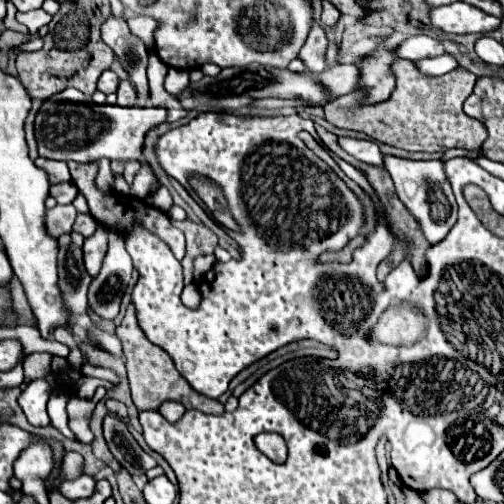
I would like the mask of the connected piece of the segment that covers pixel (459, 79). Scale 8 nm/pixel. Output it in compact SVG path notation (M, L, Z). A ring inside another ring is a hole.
M402 58L392 64L392 72L396 74L396 90L388 102L380 106L356 106L356 110L352 110L350 106L356 102L356 92L350 92L344 98L328 102L328 106L324 106L324 118L336 128L364 132L376 142L408 152L434 154L450 148L464 148L476 156L482 156L482 142L486 140L484 124L468 118L462 110L464 100L470 96L476 84L476 76L472 72L458 68L444 76L428 78L418 72L414 62Z

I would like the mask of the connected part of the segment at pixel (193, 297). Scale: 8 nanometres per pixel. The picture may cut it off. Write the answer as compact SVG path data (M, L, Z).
M196 284L184 286L184 292L182 292L182 302L184 302L188 308L194 308L194 306L200 302L200 292L198 292Z

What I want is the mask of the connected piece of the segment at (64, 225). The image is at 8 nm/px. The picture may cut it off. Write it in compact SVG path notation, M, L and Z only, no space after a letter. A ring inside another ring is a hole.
M54 206L52 210L46 212L44 216L44 224L46 224L46 232L52 238L60 238L62 234L70 234L72 232L72 224L76 220L76 208L74 206Z

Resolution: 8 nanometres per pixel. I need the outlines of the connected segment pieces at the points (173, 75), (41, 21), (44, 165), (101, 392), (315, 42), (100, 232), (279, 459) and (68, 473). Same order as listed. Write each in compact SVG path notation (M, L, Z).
M170 68L168 74L166 74L166 80L164 80L164 88L170 94L180 94L180 90L184 86L188 86L188 82L190 82L190 72L188 70L174 70L174 68Z
M40 8L40 10L32 10L32 12L18 12L18 14L16 14L16 20L22 22L22 24L30 30L32 36L36 36L38 30L52 20L52 16L46 14L46 12Z
M36 158L36 166L42 168L48 174L48 182L50 184L58 184L58 182L70 180L66 162L56 162L56 160L48 160L48 158Z
M98 388L92 396L92 400L82 400L74 394L70 394L70 400L68 400L68 426L70 430L74 432L76 440L78 442L84 442L84 444L90 444L92 442L92 432L90 432L90 416L92 416L92 410L94 406L106 396L106 390L104 388Z
M314 22L312 30L310 30L310 36L308 36L306 44L302 46L302 50L298 54L298 58L304 62L308 72L320 74L326 68L326 60L324 60L326 46L328 46L328 40L326 40L324 30Z
M98 224L96 232L84 240L84 264L90 276L98 276L106 250L108 250L108 228L104 224Z
M262 432L260 436L256 436L256 446L260 448L262 454L266 454L272 462L276 464L284 464L286 456L288 456L288 448L286 442L280 434L274 432Z
M74 451L67 452L63 459L62 472L66 480L74 480L83 474L84 460L82 456Z

